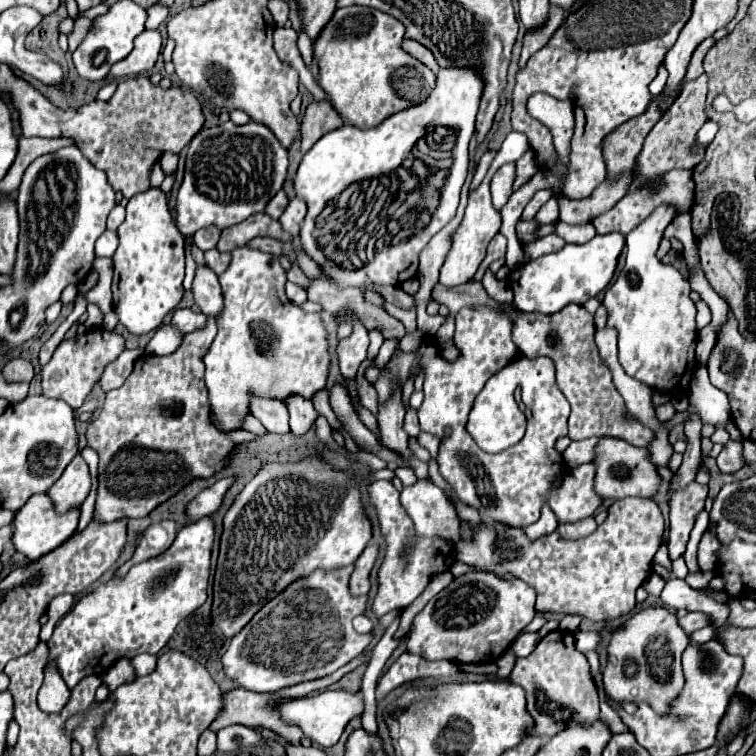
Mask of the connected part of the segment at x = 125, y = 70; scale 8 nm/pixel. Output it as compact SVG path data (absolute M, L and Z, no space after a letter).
M144 30L134 40L134 50L126 56L126 60L120 60L118 64L114 64L114 68L110 68L110 76L106 76L106 80L134 78L134 76L150 72L158 60L160 50L162 50L160 32Z

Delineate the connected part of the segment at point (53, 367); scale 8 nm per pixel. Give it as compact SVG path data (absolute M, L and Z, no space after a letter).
M92 328L84 334L76 334L70 340L62 340L54 350L52 360L42 366L42 394L46 398L62 398L72 408L80 408L94 384L100 382L106 366L114 362L126 350L126 340L116 330Z

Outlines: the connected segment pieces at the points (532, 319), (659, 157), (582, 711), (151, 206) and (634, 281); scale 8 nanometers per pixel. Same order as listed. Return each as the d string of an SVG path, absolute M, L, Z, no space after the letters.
M466 282L460 286L452 286L452 288L436 284L432 290L432 298L438 304L446 304L449 308L449 317L436 333L440 342L453 339L455 316L458 314L458 310L488 306L510 318L512 340L526 358L546 356L554 362L558 388L562 390L562 394L566 396L566 400L572 406L572 414L568 420L568 436L572 440L584 440L584 438L592 438L592 436L616 436L616 438L622 438L636 446L650 446L650 442L656 438L654 432L644 428L636 418L632 418L626 412L624 400L612 384L610 370L598 356L598 348L594 344L594 320L592 320L592 314L588 314L584 310L584 306L568 304L566 308L562 308L562 312L556 312L550 316L538 314L538 312L530 314L530 312L518 310L514 304L496 302L494 298L488 296L482 282Z
M702 74L700 78L686 82L680 96L674 100L674 104L668 108L668 112L660 118L660 122L650 130L646 136L646 142L642 146L642 152L638 154L634 162L634 184L632 188L638 188L674 168L694 168L704 154L690 154L690 146L694 144L696 132L702 128L702 124L708 120L704 106L706 106L706 92L708 92L708 76Z
M554 630L546 634L536 650L526 658L516 658L514 668L510 672L510 682L520 684L526 690L528 712L534 718L534 736L542 736L542 740L550 740L558 732L566 730L570 724L590 726L598 720L598 692L590 674L590 664L582 652L574 648L572 632Z
M148 188L132 196L126 206L126 220L118 228L118 250L114 252L114 312L132 334L156 330L164 316L176 308L184 288L184 236L174 228L162 188Z
M660 206L652 212L636 230L626 236L626 264L620 270L616 282L608 286L604 294L604 306L608 310L608 326L618 332L618 360L628 376L648 384L652 390L676 394L688 394L690 382L696 370L696 344L698 344L698 328L696 328L696 306L690 298L690 282L684 278L674 266L662 264L656 258L656 250L662 238L662 230L672 222L674 210L670 206Z

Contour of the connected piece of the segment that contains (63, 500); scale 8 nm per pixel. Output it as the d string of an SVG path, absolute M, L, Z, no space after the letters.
M76 456L68 466L66 472L58 478L54 488L50 488L46 494L50 496L56 512L64 514L72 508L80 508L90 492L92 480L88 472L88 464L82 460L82 456Z

